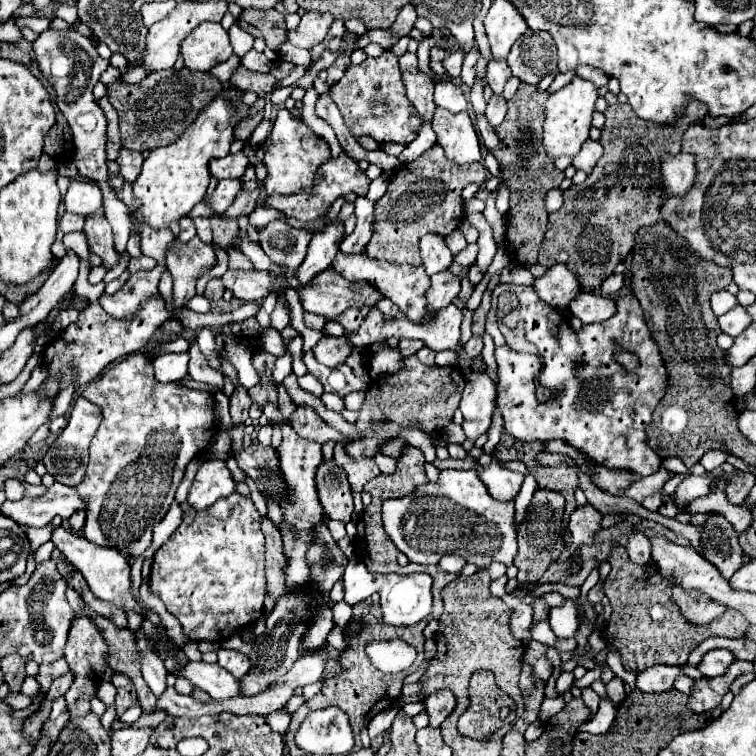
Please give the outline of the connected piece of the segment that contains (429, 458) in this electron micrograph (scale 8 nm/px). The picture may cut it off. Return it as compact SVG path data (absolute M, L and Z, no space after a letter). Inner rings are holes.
M401 427L400 437L406 440L410 445L419 448L423 452L426 462L432 463L435 460L435 446L431 439L422 431Z

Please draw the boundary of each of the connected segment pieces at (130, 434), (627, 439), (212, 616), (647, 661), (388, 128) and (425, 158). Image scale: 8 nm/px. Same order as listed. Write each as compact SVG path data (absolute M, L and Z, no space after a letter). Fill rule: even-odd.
M132 354L124 360L118 360L112 368L102 372L98 380L92 380L82 388L82 396L94 402L102 412L100 428L90 442L86 478L76 488L88 504L84 536L100 546L126 548L134 560L140 558L152 544L152 528L164 518L170 504L174 502L174 494L184 476L186 464L208 446L214 434L212 394L176 386L174 382L160 384L150 374L150 366L152 362L146 354ZM168 472L172 472L170 480L166 480Z
M498 284L494 288L492 308L486 316L486 332L496 344L497 402L506 432L518 440L564 440L582 450L596 464L612 470L628 470L634 482L658 472L662 458L644 442L644 426L652 420L652 412L666 392L668 372L664 360L660 360L650 330L646 330L640 302L634 296L620 296L616 300L618 310L608 322L586 324L576 332L564 320L560 310L544 304L536 296L532 286L510 284L510 290L518 296L518 308L510 310L502 318L502 324L516 326L516 322L524 322L526 338L536 344L542 360L542 370L538 372L536 358L512 350L498 330L496 300L504 290L508 290L508 284ZM618 348L636 354L640 366L634 370L620 366L614 358ZM584 376L586 384L590 382L590 392L580 392L580 388L584 388ZM536 378L542 386L554 390L546 403L539 403L536 399ZM546 404L554 404L554 408L548 408Z
M238 492L218 500L206 510L194 510L188 502L182 502L180 506L184 512L182 524L154 554L150 570L150 592L156 594L164 602L166 610L178 618L188 638L196 642L210 640L220 644L228 640L230 634L236 634L242 628L254 624L264 612L262 602L266 596L266 576L264 576L264 534L260 530L262 516L252 504L252 500L240 496Z
M614 546L612 548L612 552L610 552L610 564L612 564L612 570L610 570L610 574L608 574L608 578L604 580L604 592L606 592L606 598L610 600L610 604L612 604L612 616L610 616L610 622L604 626L604 640L606 640L606 644L608 644L608 650L614 650L616 648L616 652L618 652L618 656L620 656L620 660L622 660L622 664L624 664L624 668L626 670L630 670L630 672L642 672L642 670L646 670L646 668L650 668L650 666L654 666L654 664L666 664L666 666L678 666L678 664L684 664L686 660L688 660L688 656L690 656L690 652L692 650L696 650L698 646L700 646L700 642L704 642L706 638L710 638L710 636L726 636L726 638L744 638L744 634L746 632L706 632L706 626L704 626L704 632L700 632L700 626L694 626L694 624L688 624L688 620L684 620L684 616L680 614L680 610L676 608L676 604L672 602L672 598L670 598L670 588L672 588L672 582L670 580L666 580L666 578L660 578L658 574L656 576L650 576L648 578L648 584L644 584L644 582L640 582L640 574L642 574L642 570L646 570L646 568L642 568L642 566L636 566L636 564L630 564L630 558L628 558L628 554L626 554L626 548L624 546Z
M384 50L378 58L366 58L360 66L348 66L344 76L330 88L330 96L340 108L340 114L354 138L368 134L378 144L396 142L406 146L418 136L422 126L420 116L416 116L416 108L412 108L412 102L404 94L398 58L390 50Z
M438 144L428 148L416 160L402 164L390 178L388 192L376 202L374 216L374 236L366 246L366 254L376 260L388 260L396 264L420 266L418 242L424 234L434 232L440 236L450 234L464 218L462 190L468 184L484 186L486 168L482 164L456 166L444 158Z

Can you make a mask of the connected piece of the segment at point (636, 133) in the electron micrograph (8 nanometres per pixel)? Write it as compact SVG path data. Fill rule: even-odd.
M620 102L608 106L604 116L606 116L606 124L600 138L600 144L604 146L604 154L582 184L578 186L572 184L568 190L564 190L564 206L548 216L548 230L544 234L542 248L538 254L538 264L546 268L554 264L566 264L568 270L572 270L580 278L586 292L600 290L602 282L614 272L616 264L630 254L634 246L634 234L638 228L656 224L660 220L660 206L664 200L662 182L660 182L660 164L666 154L676 156L680 152L680 140L686 128L700 122L706 116L706 106L700 102L690 102L686 114L674 126L658 126L654 122L640 120L636 112L632 112L630 104L620 104Z

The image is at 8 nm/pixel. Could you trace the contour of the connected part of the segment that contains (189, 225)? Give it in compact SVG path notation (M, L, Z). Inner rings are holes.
M184 218L184 220L180 220L180 234L178 234L178 238L180 238L182 242L188 242L188 240L192 240L194 236L196 236L194 222L192 222L190 218Z

